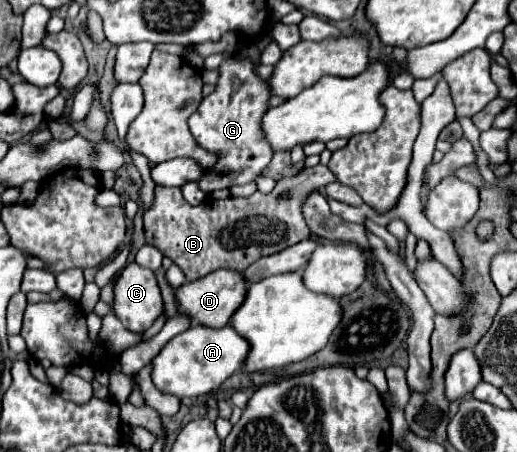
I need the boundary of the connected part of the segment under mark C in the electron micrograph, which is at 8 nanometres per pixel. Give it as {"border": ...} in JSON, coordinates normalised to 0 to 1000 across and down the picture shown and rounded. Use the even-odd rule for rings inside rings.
{"border":[[[248,580],[221,628],[217,686],[259,735],[286,730],[313,695],[313,655],[302,606],[263,580]]]}

